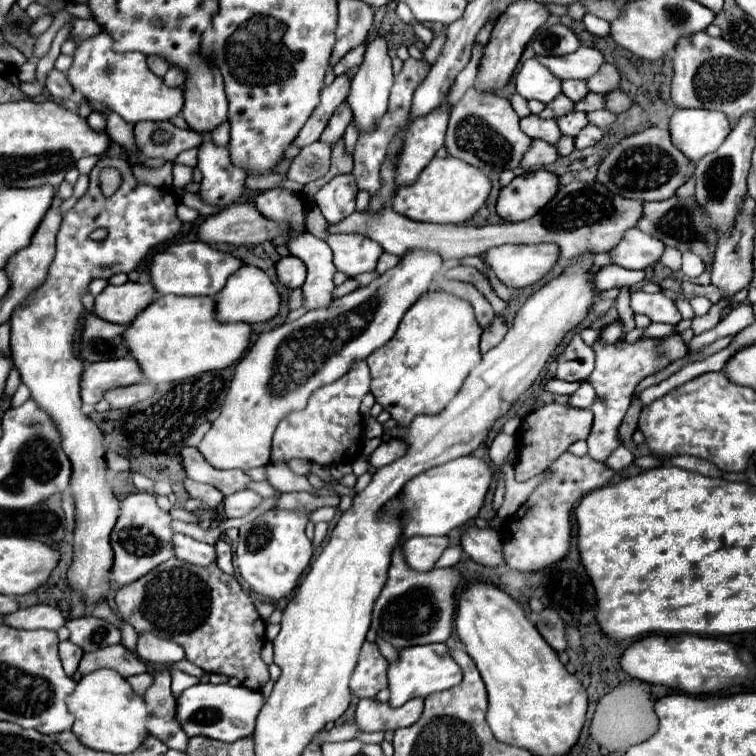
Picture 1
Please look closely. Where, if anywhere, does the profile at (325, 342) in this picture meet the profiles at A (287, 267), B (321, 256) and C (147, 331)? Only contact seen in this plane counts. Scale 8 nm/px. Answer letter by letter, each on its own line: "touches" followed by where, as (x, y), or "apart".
A: apart
B: touches (321, 307)
C: touches (242, 355)

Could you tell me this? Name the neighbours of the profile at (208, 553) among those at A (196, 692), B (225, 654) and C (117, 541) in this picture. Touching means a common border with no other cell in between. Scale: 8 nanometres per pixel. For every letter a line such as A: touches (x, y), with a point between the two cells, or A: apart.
A: apart
B: touches (193, 563)
C: touches (172, 545)

